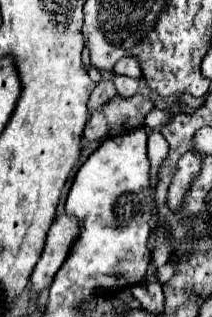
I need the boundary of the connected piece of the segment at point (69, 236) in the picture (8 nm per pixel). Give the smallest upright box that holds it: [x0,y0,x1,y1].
[30,215,80,295]

